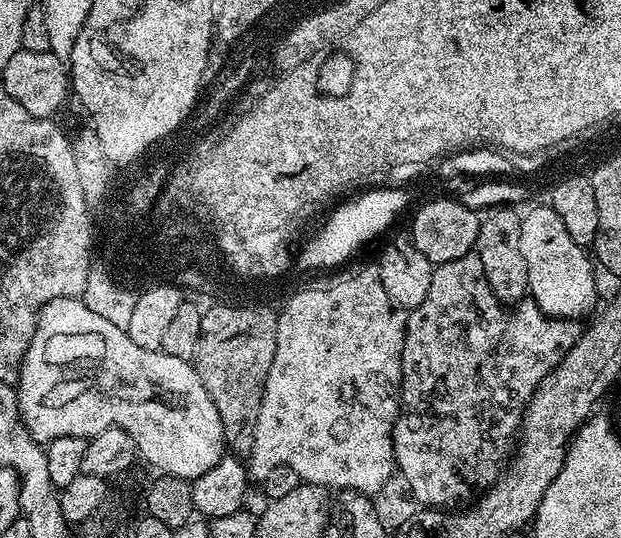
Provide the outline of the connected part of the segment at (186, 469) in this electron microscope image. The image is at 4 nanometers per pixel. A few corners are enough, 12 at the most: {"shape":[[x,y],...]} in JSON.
{"shape":[[80,298],[40,312],[16,406],[38,442],[121,428],[189,482],[226,454],[195,367]]}

